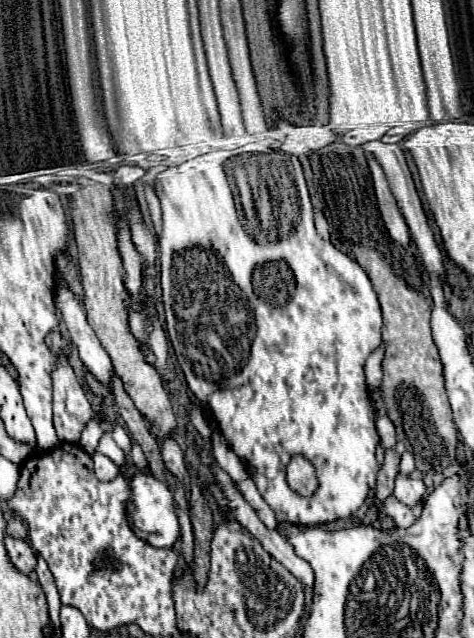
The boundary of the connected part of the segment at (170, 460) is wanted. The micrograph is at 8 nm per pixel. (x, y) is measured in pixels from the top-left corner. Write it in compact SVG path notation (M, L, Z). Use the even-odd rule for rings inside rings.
M169 437L169 439L163 441L161 455L163 455L165 467L167 467L177 479L183 479L183 477L187 475L187 467L185 467L185 461L183 461L183 451L181 451L181 447L175 443L175 439Z

